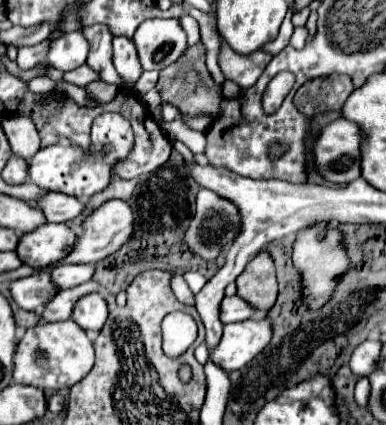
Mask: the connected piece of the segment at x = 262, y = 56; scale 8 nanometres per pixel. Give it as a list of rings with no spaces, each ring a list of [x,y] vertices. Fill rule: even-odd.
[[[219,35],[219,39],[221,39],[219,67],[225,75],[225,79],[237,83],[243,89],[253,87],[257,83],[257,79],[261,77],[263,69],[267,67],[267,63],[273,59],[273,55],[267,51],[255,51],[251,55],[239,55],[227,45],[227,41],[221,35]]]

